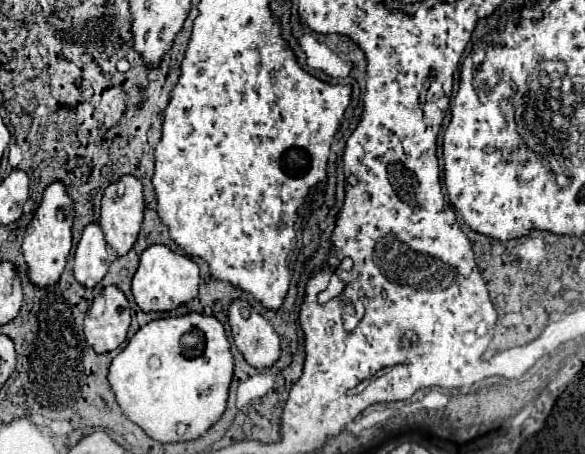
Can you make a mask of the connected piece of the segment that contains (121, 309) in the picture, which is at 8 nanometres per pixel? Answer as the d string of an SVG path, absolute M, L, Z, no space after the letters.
M110 285L102 291L102 297L106 301L104 313L96 319L84 319L86 343L96 353L108 353L120 347L130 327L130 303L124 293L118 287Z

